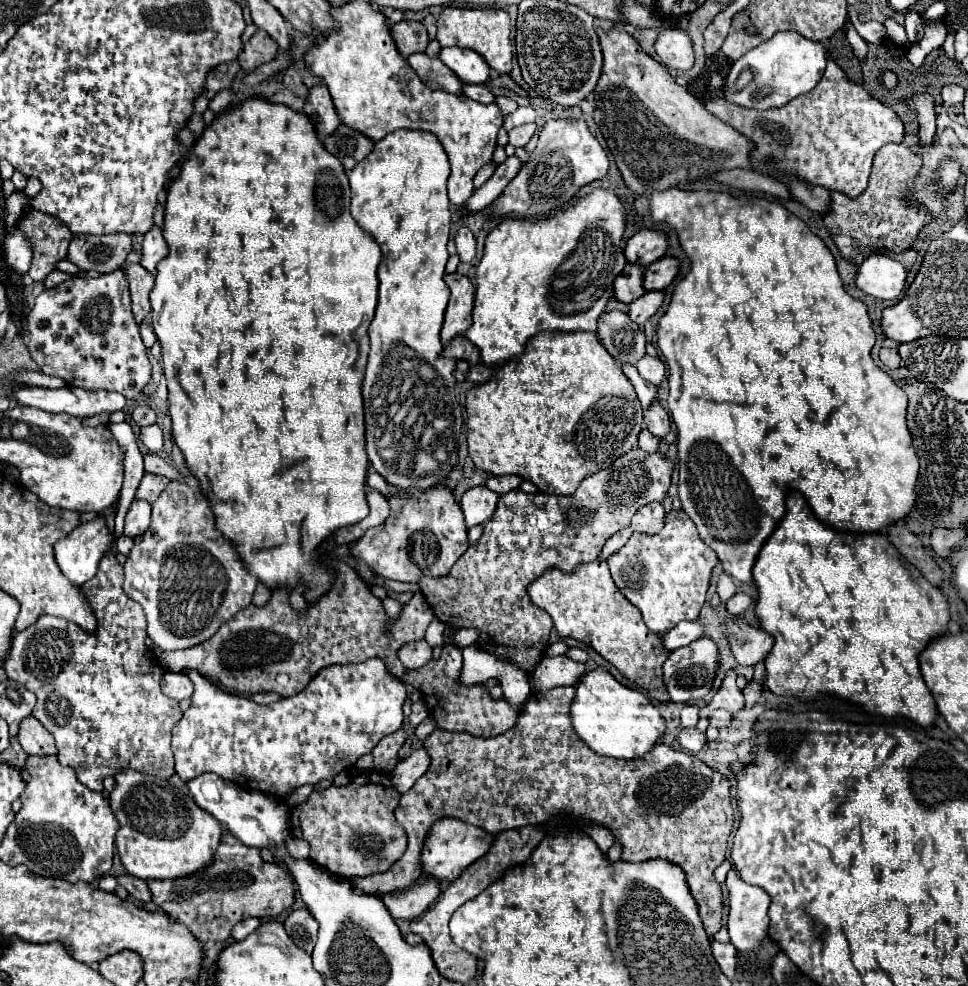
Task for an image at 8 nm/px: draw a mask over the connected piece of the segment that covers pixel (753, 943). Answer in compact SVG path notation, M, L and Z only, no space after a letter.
M731 869L725 881L729 889L729 919L727 929L731 943L737 951L753 951L761 945L761 939L767 937L769 929L769 895L755 885L749 885L739 879L737 871Z

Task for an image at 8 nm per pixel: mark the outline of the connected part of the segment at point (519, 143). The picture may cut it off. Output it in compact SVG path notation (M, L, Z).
M527 123L527 125L515 127L515 129L509 131L509 143L513 147L525 147L529 143L529 139L533 137L535 131L537 131L537 125L535 123Z

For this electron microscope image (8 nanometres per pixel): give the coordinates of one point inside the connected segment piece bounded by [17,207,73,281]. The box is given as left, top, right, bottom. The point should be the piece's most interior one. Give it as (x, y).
(50, 238)

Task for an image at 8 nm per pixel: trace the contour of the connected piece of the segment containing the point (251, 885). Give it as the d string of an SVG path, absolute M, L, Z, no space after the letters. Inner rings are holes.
M229 831L223 833L213 863L203 873L189 875L189 879L157 879L147 885L151 889L151 901L171 919L183 923L203 943L225 941L235 923L247 917L277 917L295 903L295 883L287 867L263 861L259 849L243 845Z

